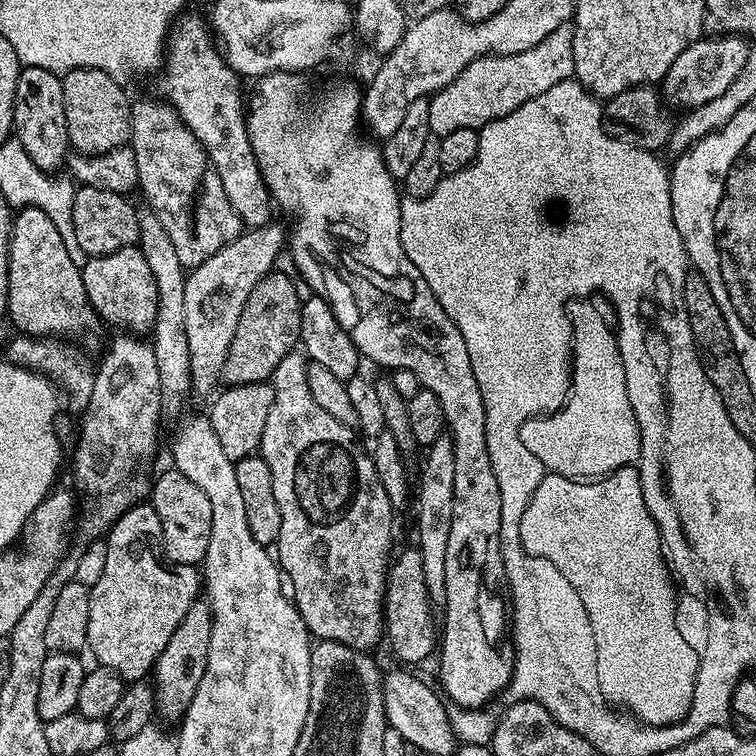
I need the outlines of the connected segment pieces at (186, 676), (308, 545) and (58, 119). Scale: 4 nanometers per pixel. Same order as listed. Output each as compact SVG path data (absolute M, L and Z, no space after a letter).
M197 598L186 610L182 622L178 622L178 630L170 634L170 642L166 642L166 650L158 654L154 669L154 687L156 689L156 712L166 719L179 722L184 719L186 710L198 694L198 682L202 682L202 674L206 674L206 654L210 654L210 630L212 629L212 611L207 599Z
M293 350L278 362L273 370L270 383L274 390L274 406L270 406L270 415L266 417L266 430L262 430L262 442L258 449L259 455L270 466L270 474L274 478L274 499L278 502L278 514L282 514L282 530L278 534L274 545L274 556L278 561L278 567L286 577L290 585L290 596L296 608L304 619L305 626L309 633L317 641L333 640L342 642L351 648L357 648L359 652L368 652L376 643L381 643L385 635L384 630L384 591L388 581L388 565L394 556L392 548L392 515L394 509L390 498L386 498L386 490L382 490L382 482L378 482L378 470L374 470L374 462L371 455L356 441L357 433L351 427L343 424L337 418L331 417L326 410L318 406L317 402L310 396L310 389L307 385L307 368L309 361L305 353L300 350Z
M21 67L18 74L12 119L14 136L22 142L26 154L30 154L30 162L34 162L34 166L43 172L55 173L59 169L56 167L65 163L70 152L63 85L63 79L50 70Z

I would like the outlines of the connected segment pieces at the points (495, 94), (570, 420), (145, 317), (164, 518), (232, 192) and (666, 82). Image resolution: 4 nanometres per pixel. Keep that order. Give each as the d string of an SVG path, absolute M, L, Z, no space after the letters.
M571 23L558 26L554 34L546 34L546 38L542 38L542 42L530 50L509 56L480 56L470 62L470 66L466 66L466 70L462 70L454 82L428 100L432 136L439 138L459 128L479 130L485 124L518 110L522 102L538 98L538 94L550 90L550 86L558 86L558 82L571 80L575 75Z
M588 298L569 300L567 306L568 320L572 324L570 384L575 389L568 412L552 420L525 424L523 440L549 473L587 481L589 478L608 476L614 470L635 465L640 459L640 431L634 418L634 410L630 406L630 394L626 394L626 370L622 370L613 321L604 317L604 312L598 305L584 299Z
M139 246L119 248L110 254L85 259L80 273L92 309L103 323L105 320L116 330L127 330L132 334L148 334L155 328L158 290Z
M169 468L153 481L150 488L150 503L162 522L162 545L167 559L173 564L199 565L209 548L210 525L213 522L210 500L206 494L203 494L202 490L181 471Z
M185 15L175 21L174 27L169 31L166 41L166 55L162 65L160 76L160 92L167 103L172 105L173 110L186 122L188 129L198 138L198 142L204 147L204 153L208 156L208 163L213 172L218 174L220 183L224 185L224 193L234 206L236 213L240 215L241 225L248 228L261 228L263 224L273 219L274 204L268 194L268 187L260 173L258 162L254 158L254 150L250 146L248 137L248 125L246 123L246 104L240 100L241 77L236 75L234 69L223 60L215 47L208 45L210 32L196 16Z
M712 34L695 40L678 54L678 58L674 58L670 70L666 70L662 81L665 101L672 106L677 104L680 110L691 110L702 106L702 102L710 102L710 98L718 98L718 94L724 93L730 82L742 74L749 47L749 41L739 34Z

